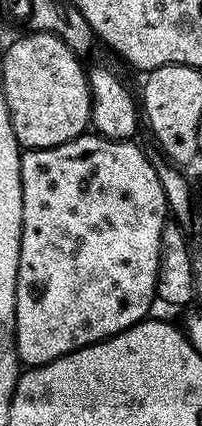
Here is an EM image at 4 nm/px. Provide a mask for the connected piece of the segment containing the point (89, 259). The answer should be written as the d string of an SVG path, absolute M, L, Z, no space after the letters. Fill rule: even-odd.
M85 134L57 148L25 151L20 157L22 234L16 275L16 355L27 367L49 364L86 345L117 336L151 313L160 239L170 213L151 159L132 143Z

